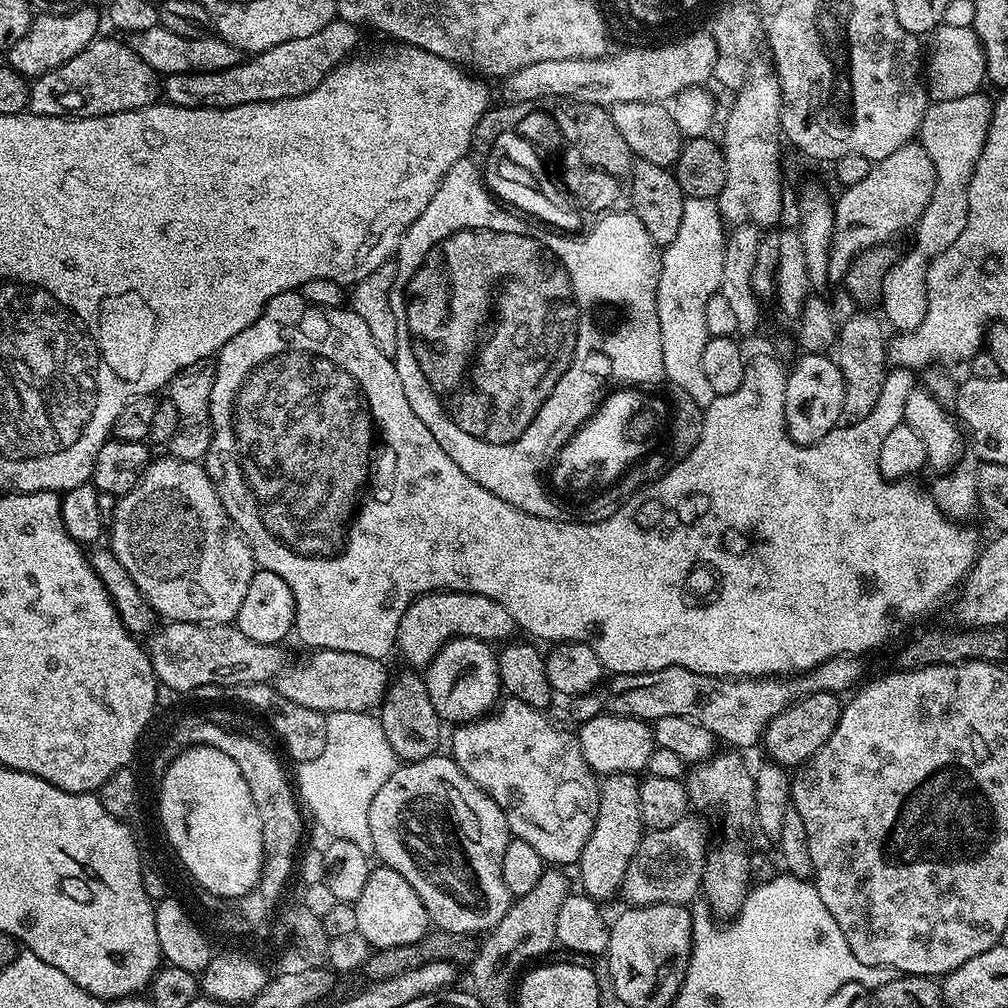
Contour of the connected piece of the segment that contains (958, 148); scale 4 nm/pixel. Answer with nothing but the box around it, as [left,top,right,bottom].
[878,90,994,333]

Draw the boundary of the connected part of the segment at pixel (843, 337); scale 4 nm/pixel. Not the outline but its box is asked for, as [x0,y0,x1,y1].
[834,312,886,422]

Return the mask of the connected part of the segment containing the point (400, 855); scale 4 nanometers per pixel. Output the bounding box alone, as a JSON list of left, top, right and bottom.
[370,754,514,938]

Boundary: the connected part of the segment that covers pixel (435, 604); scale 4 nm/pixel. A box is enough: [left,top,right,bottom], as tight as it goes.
[396,592,517,670]

